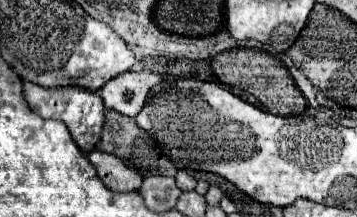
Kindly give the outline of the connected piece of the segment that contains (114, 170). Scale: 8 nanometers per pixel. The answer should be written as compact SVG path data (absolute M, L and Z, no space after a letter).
M94 150L88 154L90 162L94 164L94 168L98 170L100 178L104 180L104 184L116 192L128 192L128 190L138 190L138 186L142 184L142 176L128 168L118 156L114 154L106 154L100 150Z

